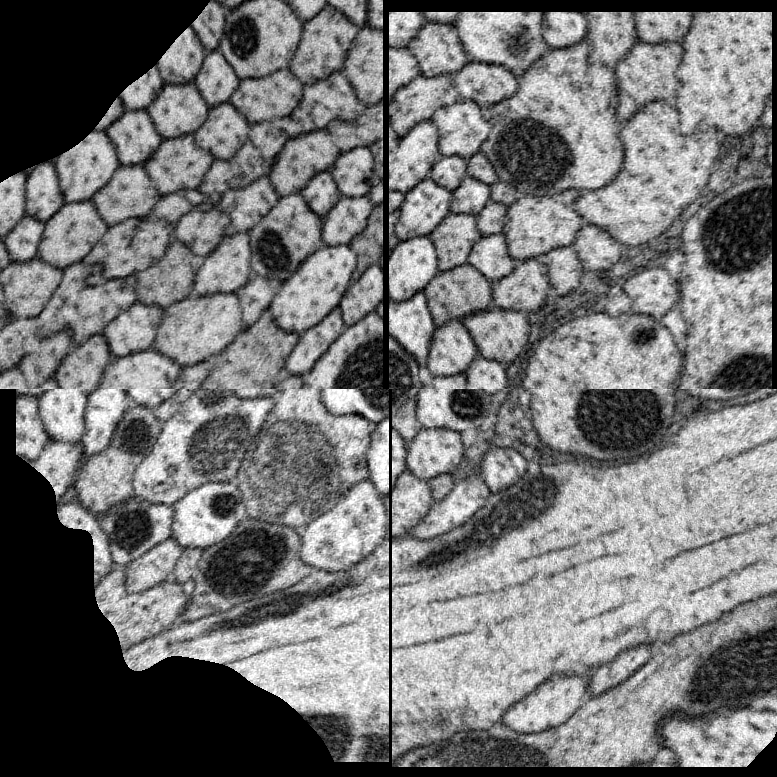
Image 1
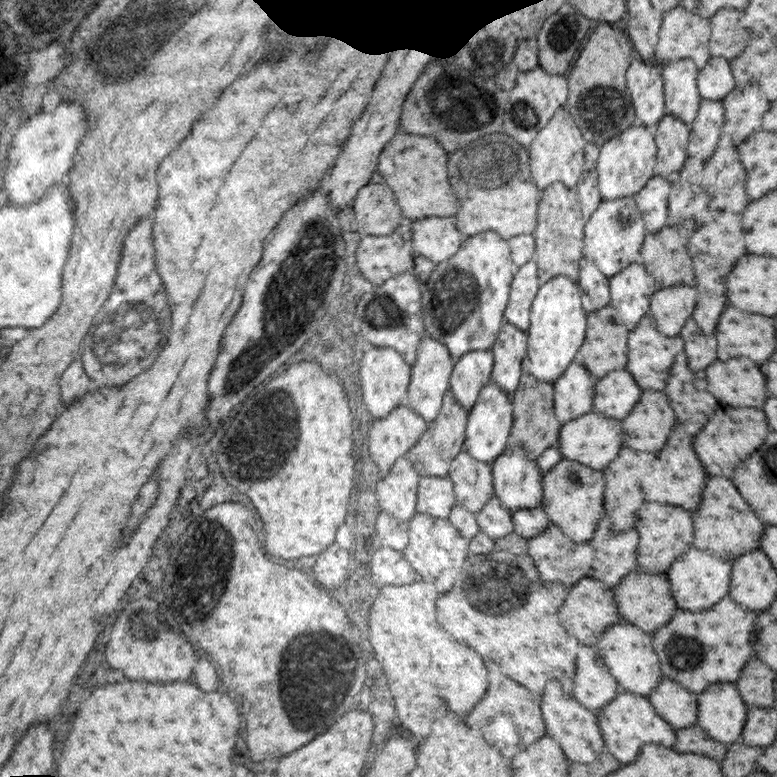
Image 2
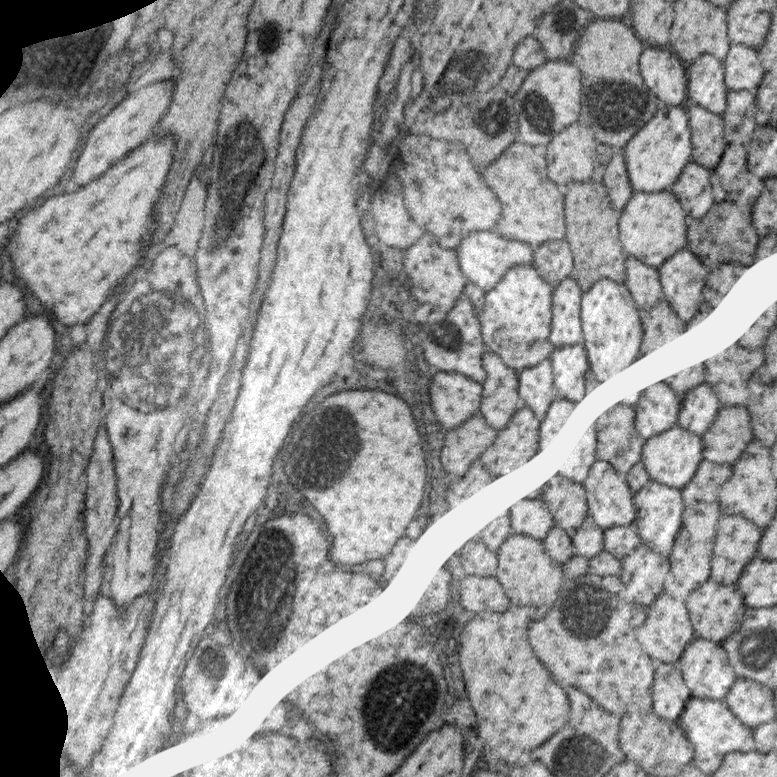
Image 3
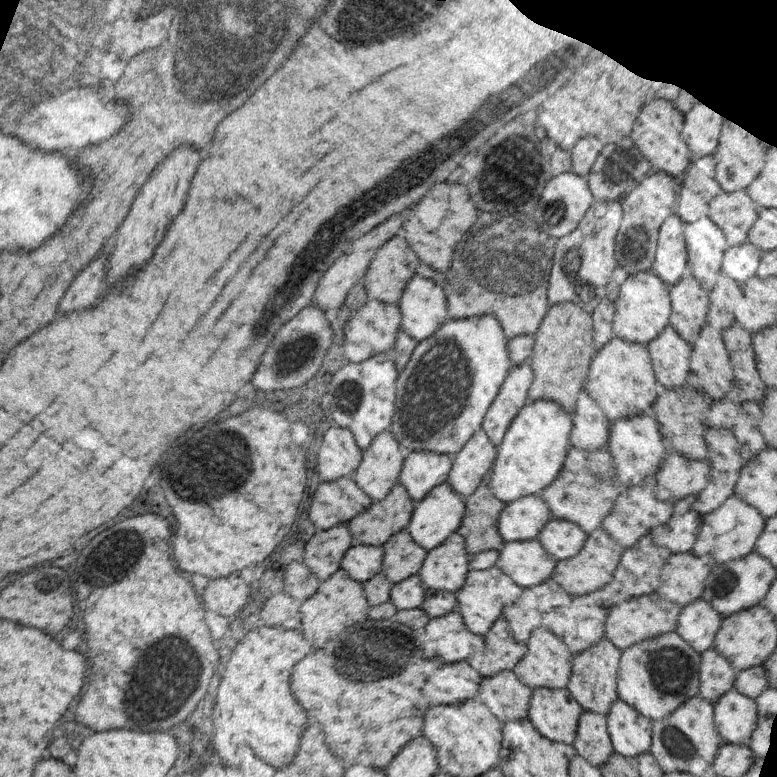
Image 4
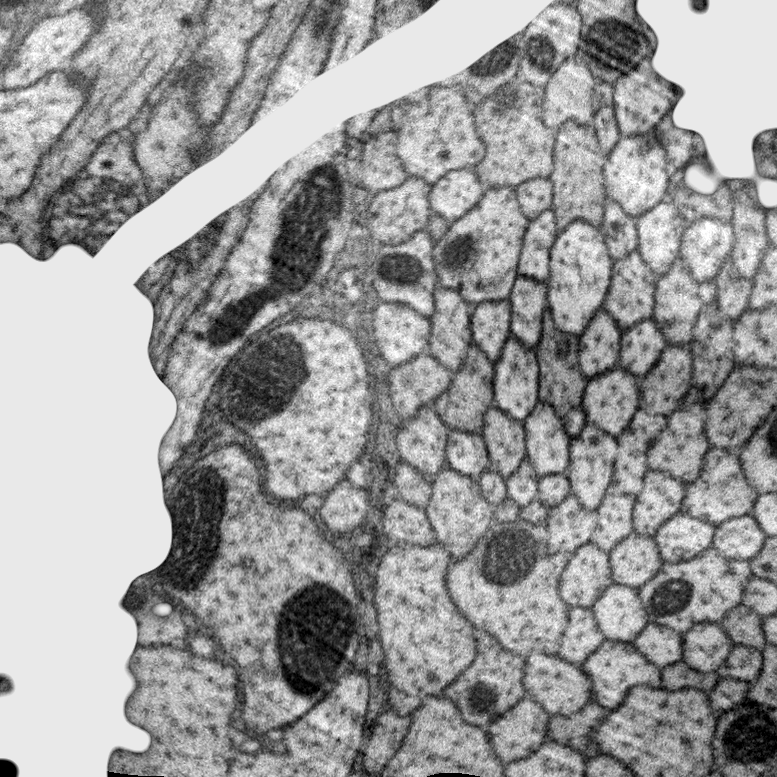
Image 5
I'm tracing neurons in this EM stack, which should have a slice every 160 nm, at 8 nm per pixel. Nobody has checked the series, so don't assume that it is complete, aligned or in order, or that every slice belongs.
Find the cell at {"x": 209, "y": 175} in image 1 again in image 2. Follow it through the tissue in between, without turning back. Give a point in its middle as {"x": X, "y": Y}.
{"x": 701, "y": 350}

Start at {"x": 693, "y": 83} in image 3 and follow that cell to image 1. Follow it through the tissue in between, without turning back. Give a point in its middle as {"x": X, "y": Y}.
{"x": 60, "y": 407}

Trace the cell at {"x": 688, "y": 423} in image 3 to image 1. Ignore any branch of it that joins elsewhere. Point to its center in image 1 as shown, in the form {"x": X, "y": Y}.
{"x": 320, "y": 193}

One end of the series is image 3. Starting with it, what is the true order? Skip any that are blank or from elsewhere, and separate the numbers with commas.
3, 5, 2, 4, 1

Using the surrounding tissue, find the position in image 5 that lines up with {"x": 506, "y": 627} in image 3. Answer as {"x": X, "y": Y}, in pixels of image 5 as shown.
{"x": 437, "y": 568}

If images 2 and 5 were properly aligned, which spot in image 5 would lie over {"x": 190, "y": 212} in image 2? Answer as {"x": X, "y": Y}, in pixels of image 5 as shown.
{"x": 160, "y": 119}

